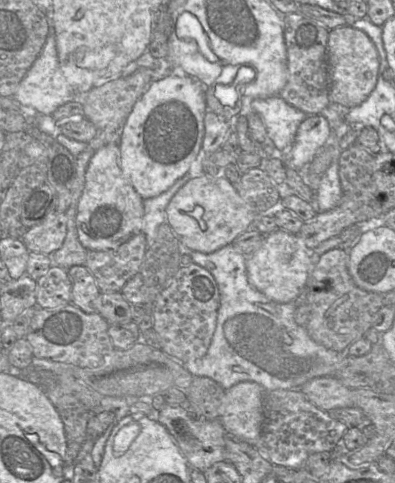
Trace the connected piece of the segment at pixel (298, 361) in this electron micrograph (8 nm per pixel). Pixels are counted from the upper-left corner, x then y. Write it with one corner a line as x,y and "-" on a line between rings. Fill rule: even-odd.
179,241
180,257
190,254
192,262
207,269
215,278
220,304
216,329
204,357
184,363
194,377
208,377
225,390
245,381
256,382
265,391
298,389
314,378
333,376
346,352
326,348
314,341
304,326
295,321
296,301
277,303
253,288
247,278
247,257
233,244
212,253
193,251

